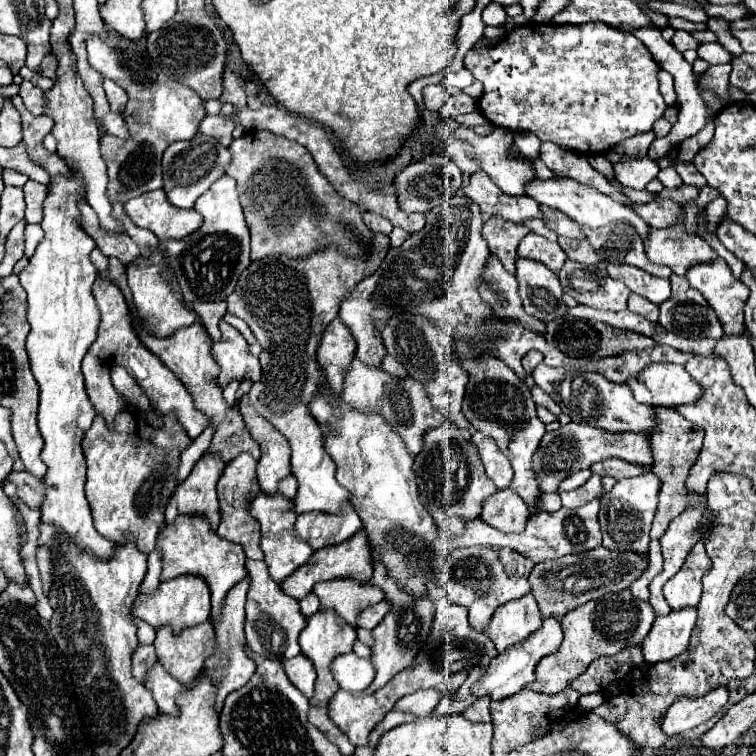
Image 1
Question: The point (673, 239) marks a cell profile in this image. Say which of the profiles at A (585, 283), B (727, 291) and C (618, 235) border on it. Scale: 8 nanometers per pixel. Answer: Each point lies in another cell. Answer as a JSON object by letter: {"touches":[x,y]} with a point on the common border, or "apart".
{"A":"apart","B":{"touches":[699,262]},"C":{"touches":[653,261]}}

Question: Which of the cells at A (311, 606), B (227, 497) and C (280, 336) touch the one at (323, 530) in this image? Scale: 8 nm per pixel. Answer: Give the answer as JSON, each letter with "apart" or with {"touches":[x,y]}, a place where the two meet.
{"A":"apart","B":"apart","C":{"touches":[326,513]}}

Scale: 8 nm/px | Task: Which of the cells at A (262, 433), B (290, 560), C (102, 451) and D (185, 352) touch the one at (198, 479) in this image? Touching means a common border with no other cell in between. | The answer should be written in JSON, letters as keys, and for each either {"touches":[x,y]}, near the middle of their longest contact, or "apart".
{"A":"apart","B":"apart","C":{"touches":[168,503]},"D":{"touches":[216,456]}}

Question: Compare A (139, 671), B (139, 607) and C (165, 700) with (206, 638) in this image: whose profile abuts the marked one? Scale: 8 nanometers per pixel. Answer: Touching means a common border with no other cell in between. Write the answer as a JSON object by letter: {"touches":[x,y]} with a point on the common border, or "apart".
{"A":{"touches":[156,651]},"B":{"touches":[182,630]},"C":{"touches":[171,673]}}

